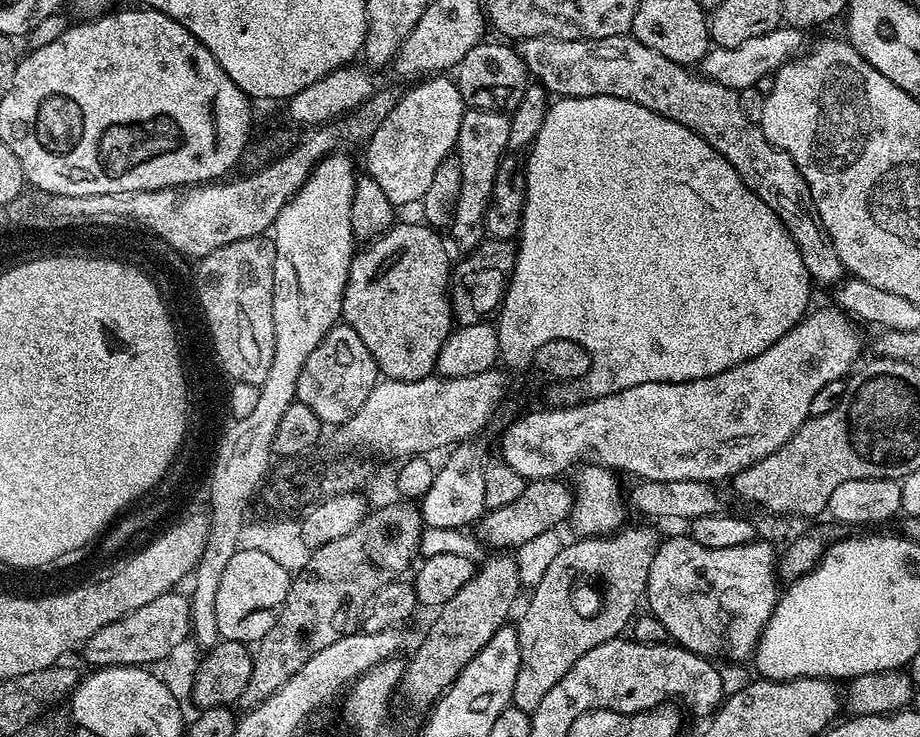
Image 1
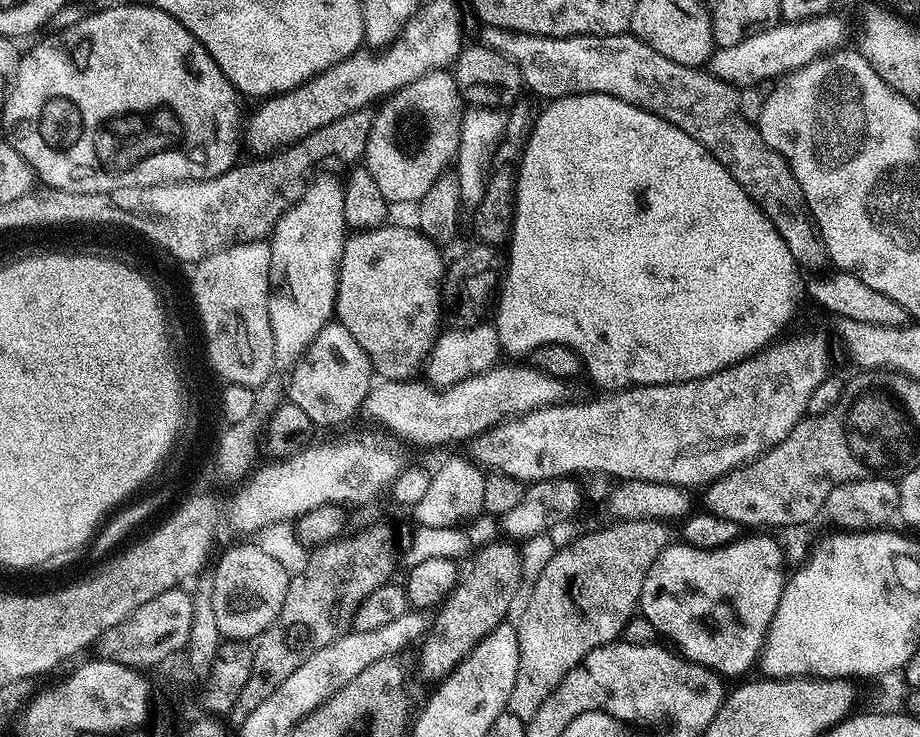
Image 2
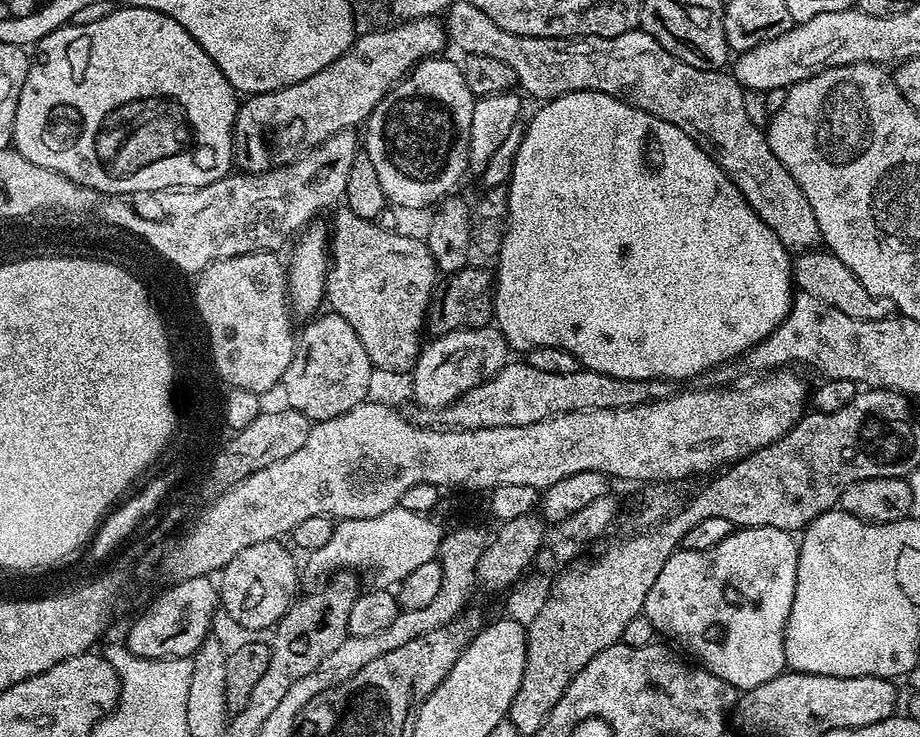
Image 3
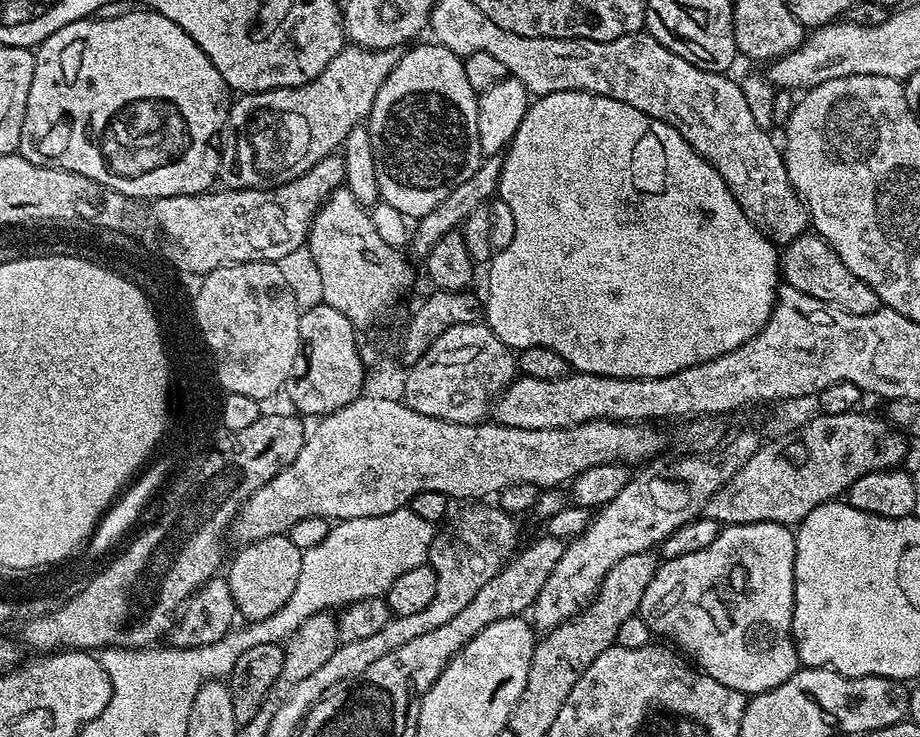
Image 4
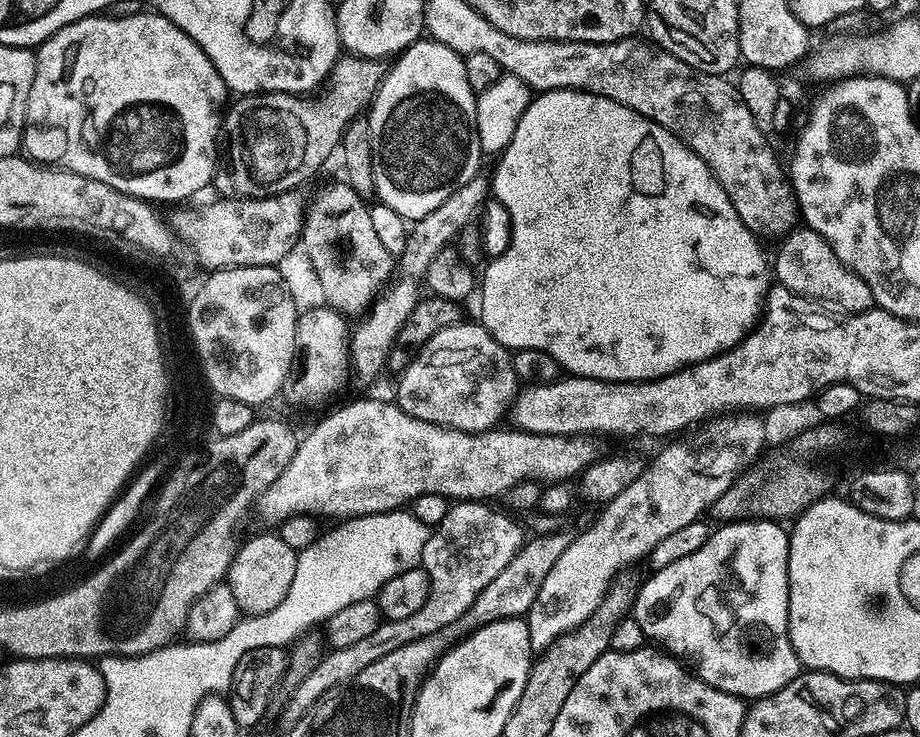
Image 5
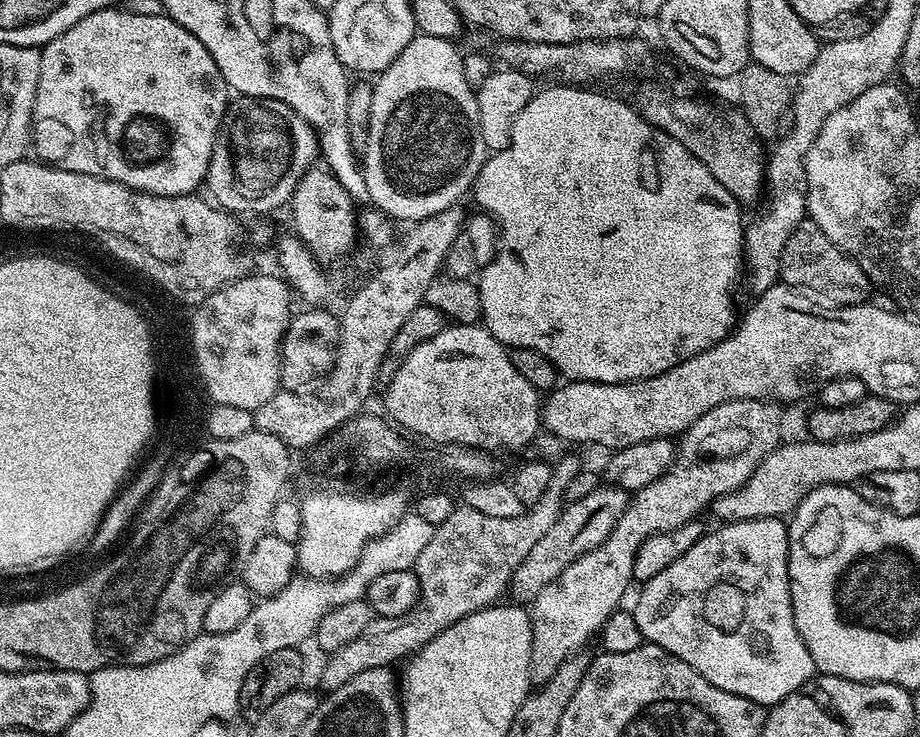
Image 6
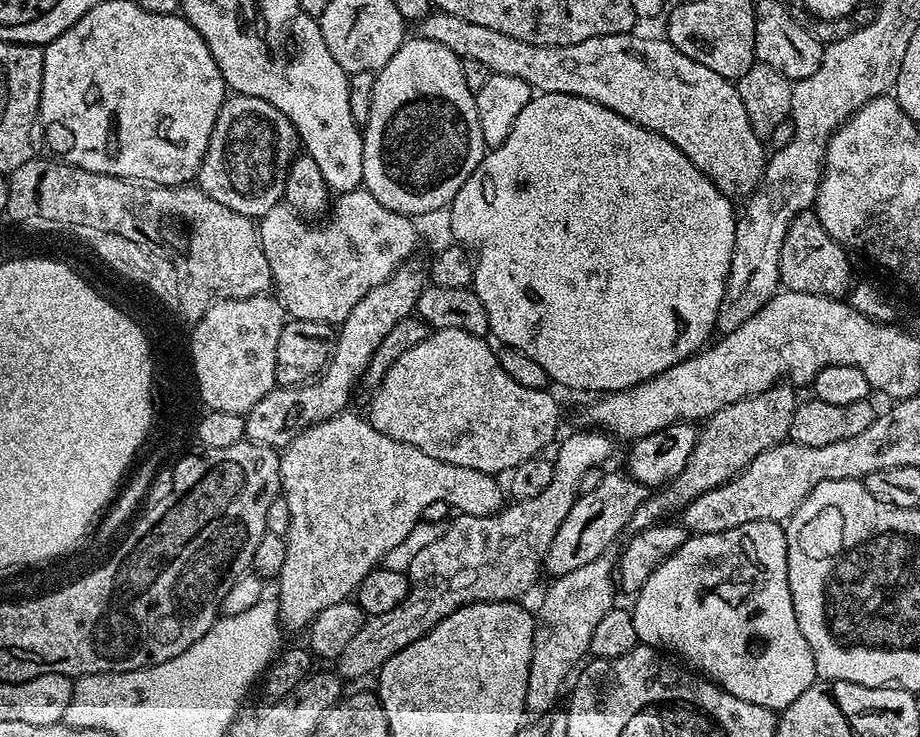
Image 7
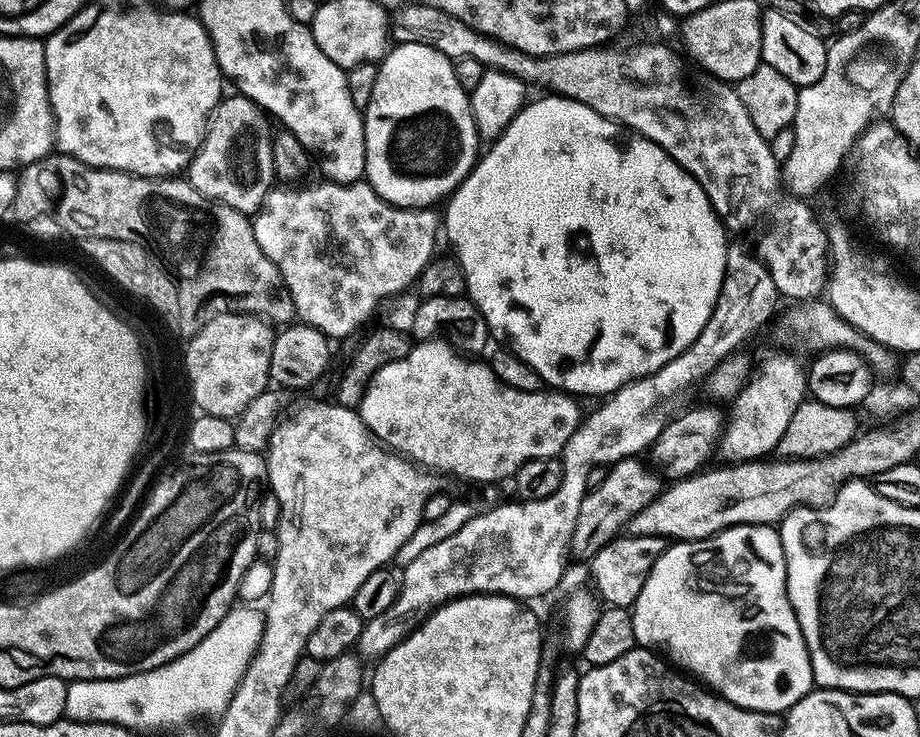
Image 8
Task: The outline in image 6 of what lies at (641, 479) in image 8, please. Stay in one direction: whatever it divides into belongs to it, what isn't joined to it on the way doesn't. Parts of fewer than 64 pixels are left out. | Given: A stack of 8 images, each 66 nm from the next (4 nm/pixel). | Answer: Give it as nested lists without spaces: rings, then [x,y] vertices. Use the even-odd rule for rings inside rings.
[[[599,486],[590,490],[586,498],[565,503],[554,526],[550,526],[550,530],[546,530],[546,534],[538,538],[538,543],[530,550],[530,554],[526,554],[522,566],[514,570],[510,585],[511,599],[524,606],[531,605],[538,594],[542,594],[542,590],[550,586],[550,582],[554,582],[554,578],[558,578],[558,574],[562,574],[566,566],[570,566],[570,562],[582,558],[582,554],[594,550],[610,536],[610,530],[614,530],[618,518],[622,518],[629,499],[629,493],[623,488]]]

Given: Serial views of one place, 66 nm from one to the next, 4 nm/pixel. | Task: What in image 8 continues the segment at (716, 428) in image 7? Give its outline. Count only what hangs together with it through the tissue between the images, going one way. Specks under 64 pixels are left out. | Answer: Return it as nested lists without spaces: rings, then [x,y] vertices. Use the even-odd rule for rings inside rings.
[[[772,356],[765,362],[760,373],[744,385],[744,389],[731,401],[732,413],[728,421],[723,421],[722,431],[718,437],[718,456],[724,462],[747,462],[759,460],[775,453],[782,442],[782,434],[786,434],[786,426],[790,426],[790,418],[794,418],[794,410],[806,399],[805,369],[790,356]]]

